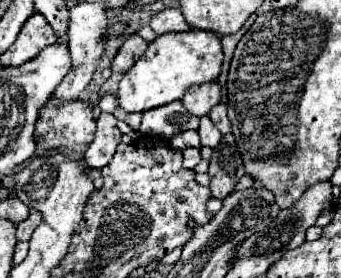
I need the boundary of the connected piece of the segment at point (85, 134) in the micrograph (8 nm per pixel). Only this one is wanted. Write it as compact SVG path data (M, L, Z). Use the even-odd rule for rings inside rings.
M72 99L70 103L44 103L38 113L36 123L36 153L44 153L48 149L72 149L74 157L80 157L88 145L92 143L96 133L96 121L92 115L92 107L82 99Z

